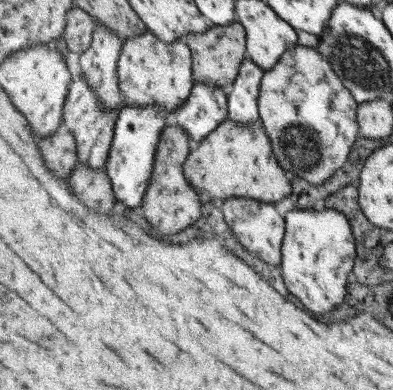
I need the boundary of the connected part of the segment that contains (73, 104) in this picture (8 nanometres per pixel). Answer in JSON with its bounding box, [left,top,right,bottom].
[62,76,121,170]

